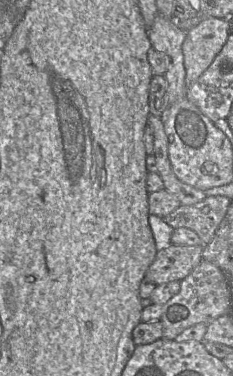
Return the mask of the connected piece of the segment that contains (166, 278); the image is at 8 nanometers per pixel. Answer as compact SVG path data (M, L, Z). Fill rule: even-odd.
M171 244L157 251L154 262L148 268L145 278L159 286L172 281L182 281L203 260L203 246Z

